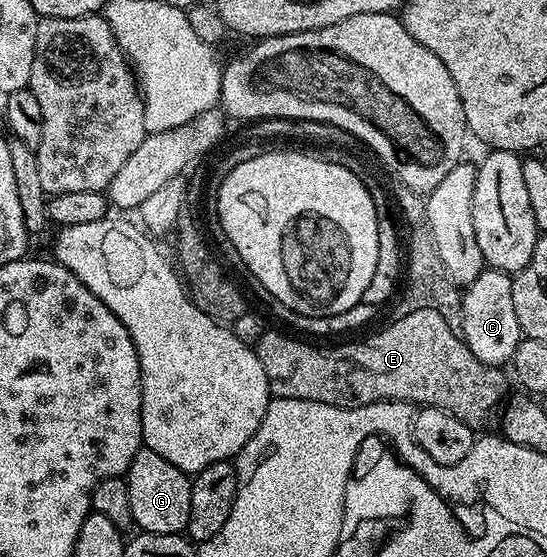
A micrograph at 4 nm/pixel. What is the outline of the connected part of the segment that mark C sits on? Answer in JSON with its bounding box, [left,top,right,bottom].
[458,267,522,366]

